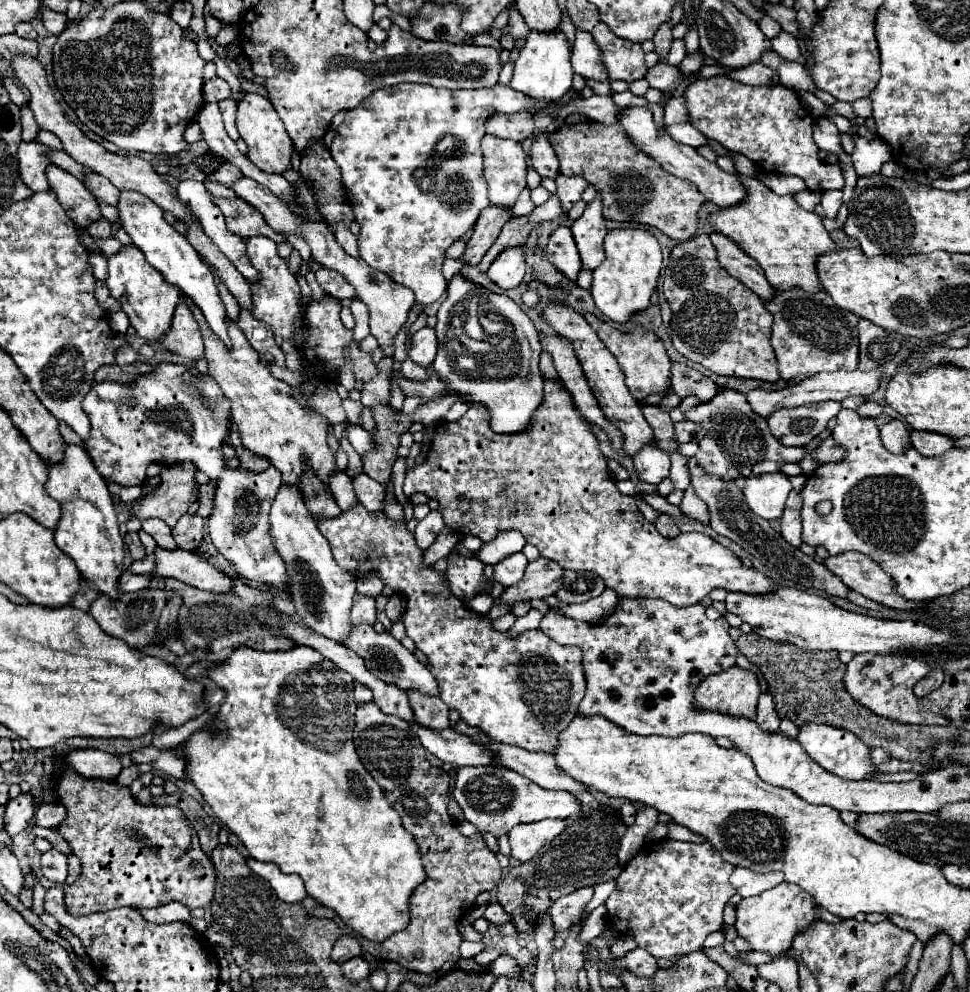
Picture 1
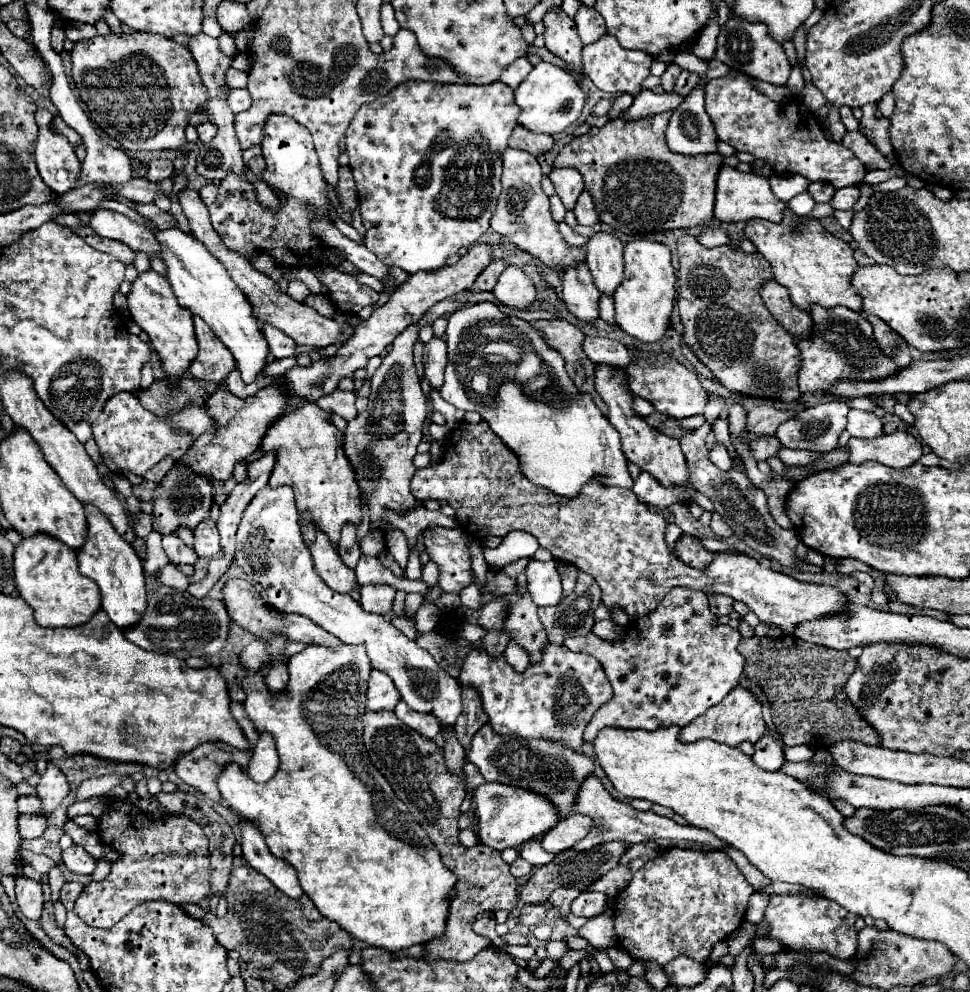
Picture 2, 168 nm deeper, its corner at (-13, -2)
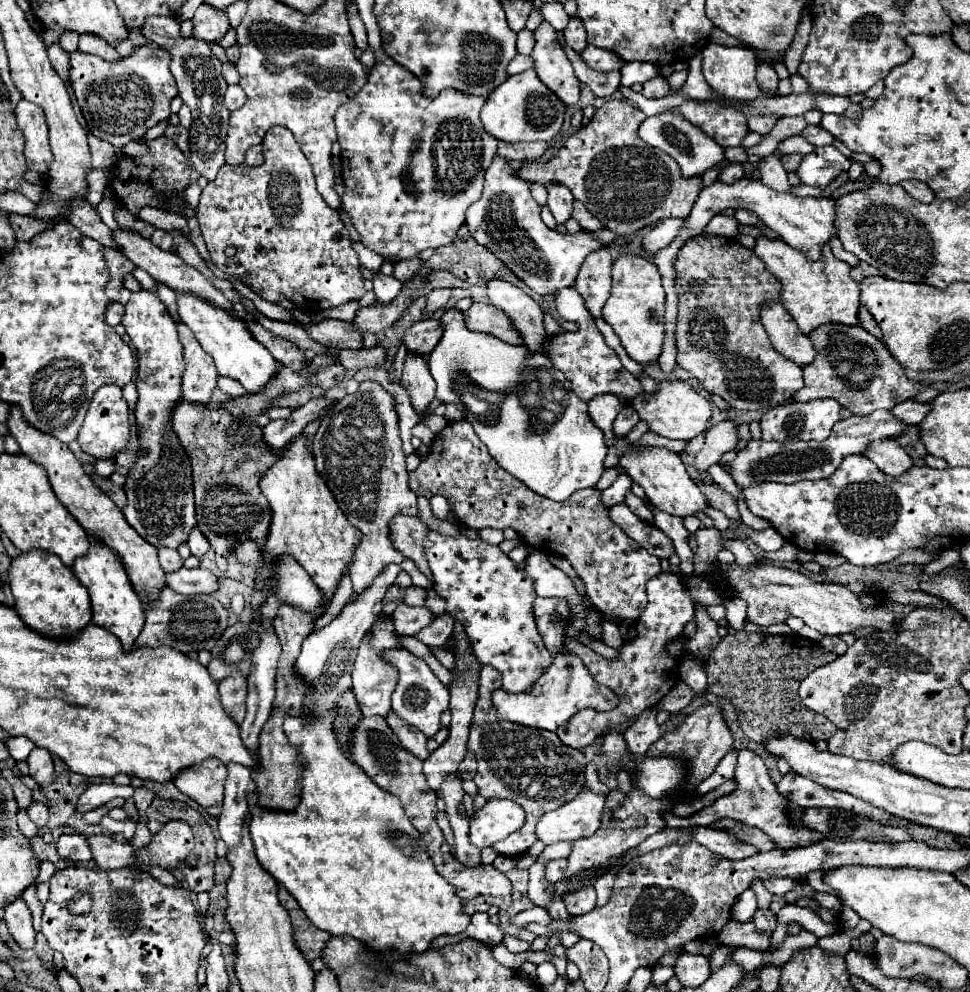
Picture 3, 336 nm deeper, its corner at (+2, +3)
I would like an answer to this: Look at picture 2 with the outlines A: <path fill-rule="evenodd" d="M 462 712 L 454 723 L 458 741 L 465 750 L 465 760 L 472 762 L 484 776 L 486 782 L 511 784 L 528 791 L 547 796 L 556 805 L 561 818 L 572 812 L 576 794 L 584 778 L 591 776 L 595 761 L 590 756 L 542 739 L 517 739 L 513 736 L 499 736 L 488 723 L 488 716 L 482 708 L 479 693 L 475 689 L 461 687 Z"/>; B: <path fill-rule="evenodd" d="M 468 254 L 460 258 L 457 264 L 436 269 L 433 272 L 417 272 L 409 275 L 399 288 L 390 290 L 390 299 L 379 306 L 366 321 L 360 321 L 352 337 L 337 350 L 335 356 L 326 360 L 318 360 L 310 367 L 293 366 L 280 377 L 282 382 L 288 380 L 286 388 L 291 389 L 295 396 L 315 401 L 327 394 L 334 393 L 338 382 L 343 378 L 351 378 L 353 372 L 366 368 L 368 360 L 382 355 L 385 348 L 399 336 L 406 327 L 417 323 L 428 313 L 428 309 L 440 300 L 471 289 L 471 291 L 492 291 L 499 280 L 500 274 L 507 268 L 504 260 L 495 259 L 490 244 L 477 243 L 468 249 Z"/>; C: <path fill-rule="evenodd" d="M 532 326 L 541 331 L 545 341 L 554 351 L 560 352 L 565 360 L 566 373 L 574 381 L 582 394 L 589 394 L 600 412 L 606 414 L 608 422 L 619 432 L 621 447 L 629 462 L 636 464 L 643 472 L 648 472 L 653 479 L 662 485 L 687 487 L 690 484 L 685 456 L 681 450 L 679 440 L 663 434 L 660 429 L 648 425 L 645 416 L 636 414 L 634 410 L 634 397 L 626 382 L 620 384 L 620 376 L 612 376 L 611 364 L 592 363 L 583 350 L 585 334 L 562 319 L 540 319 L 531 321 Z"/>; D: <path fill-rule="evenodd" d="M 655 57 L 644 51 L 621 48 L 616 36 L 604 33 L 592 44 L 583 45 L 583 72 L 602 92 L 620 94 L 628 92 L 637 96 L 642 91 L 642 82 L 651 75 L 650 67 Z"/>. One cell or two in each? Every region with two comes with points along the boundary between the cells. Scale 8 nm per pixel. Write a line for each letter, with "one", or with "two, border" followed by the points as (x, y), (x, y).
A: two, border (487, 723), (475, 732), (471, 738), (470, 746), (465, 751)
B: two, border (495, 259), (477, 276), (471, 289)
C: two, border (595, 363), (594, 388), (608, 408), (606, 413)
D: one

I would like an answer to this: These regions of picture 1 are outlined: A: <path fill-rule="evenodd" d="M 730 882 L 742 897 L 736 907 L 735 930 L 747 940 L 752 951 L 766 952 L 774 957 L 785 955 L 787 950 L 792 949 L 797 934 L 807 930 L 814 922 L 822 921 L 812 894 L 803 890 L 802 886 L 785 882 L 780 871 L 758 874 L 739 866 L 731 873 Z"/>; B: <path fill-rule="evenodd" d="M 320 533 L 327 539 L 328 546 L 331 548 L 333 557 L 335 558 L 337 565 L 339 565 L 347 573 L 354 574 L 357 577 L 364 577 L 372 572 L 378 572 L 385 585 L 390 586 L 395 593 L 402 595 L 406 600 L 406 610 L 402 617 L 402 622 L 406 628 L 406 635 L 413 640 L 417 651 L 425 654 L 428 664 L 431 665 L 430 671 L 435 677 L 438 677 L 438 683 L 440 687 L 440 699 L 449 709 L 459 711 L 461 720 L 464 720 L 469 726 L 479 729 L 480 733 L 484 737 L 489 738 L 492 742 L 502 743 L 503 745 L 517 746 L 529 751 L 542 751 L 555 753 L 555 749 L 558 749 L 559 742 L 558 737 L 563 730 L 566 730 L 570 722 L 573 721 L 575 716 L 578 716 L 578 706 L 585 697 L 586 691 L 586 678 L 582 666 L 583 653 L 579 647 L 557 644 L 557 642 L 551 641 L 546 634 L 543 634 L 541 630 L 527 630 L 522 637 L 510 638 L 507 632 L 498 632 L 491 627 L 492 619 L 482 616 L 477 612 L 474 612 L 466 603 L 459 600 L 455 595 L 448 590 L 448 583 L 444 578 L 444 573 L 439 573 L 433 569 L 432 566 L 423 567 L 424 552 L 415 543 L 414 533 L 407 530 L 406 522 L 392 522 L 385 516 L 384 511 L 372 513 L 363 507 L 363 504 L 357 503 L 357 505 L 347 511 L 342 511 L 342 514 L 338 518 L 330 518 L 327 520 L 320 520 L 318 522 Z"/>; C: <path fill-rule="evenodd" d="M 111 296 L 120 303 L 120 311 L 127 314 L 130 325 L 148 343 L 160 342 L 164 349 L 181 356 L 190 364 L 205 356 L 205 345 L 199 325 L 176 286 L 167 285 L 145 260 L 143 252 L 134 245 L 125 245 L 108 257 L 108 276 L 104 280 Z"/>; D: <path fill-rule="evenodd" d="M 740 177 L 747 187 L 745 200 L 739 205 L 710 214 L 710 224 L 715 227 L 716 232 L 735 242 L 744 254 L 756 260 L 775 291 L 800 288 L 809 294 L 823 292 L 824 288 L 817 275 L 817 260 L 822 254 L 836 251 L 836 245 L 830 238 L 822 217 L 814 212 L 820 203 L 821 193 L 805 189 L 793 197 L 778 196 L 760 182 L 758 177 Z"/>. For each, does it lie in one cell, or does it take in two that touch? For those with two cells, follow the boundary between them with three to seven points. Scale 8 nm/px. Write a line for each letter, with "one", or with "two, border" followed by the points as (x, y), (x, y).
A: two, border (784, 881), (756, 895), (742, 898)
B: one
C: two, border (183, 299), (176, 305), (170, 328), (160, 341)
D: two, border (792, 197), (801, 208), (813, 211)

